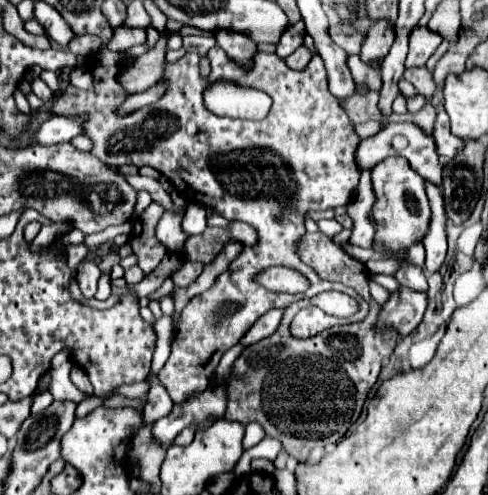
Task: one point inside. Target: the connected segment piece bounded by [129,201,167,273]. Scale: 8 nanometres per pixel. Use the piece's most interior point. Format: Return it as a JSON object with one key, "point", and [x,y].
{"point":[149,251]}

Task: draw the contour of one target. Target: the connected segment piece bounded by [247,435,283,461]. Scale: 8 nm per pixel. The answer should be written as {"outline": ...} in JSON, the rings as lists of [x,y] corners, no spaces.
{"outline":[[[265,435],[263,441],[261,441],[257,447],[253,447],[247,455],[253,455],[253,457],[265,457],[265,459],[269,459],[269,461],[275,461],[275,457],[281,453],[281,449],[283,449],[283,445],[281,445],[277,439]]]}

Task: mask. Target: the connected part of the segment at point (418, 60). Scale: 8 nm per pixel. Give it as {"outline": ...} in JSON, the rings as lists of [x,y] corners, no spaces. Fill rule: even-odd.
{"outline":[[[413,27],[409,33],[409,55],[407,55],[407,67],[421,67],[427,63],[427,59],[433,55],[433,51],[439,47],[443,37],[429,27]]]}

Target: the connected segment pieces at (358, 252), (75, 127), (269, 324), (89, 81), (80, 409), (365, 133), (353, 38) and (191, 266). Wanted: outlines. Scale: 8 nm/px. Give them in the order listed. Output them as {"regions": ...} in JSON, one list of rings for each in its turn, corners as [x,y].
{"regions":[[[[343,243],[341,245],[353,259],[361,261],[361,263],[367,263],[367,259],[371,259],[375,255],[373,249],[363,249],[363,247],[355,247],[355,245],[349,245],[349,243]]],[[[51,117],[37,129],[33,137],[39,145],[65,143],[81,133],[81,125],[83,121],[79,117]]],[[[273,309],[273,311],[269,311],[269,313],[265,313],[265,315],[257,321],[257,325],[253,325],[253,327],[245,333],[245,337],[241,337],[241,345],[249,347],[249,345],[253,345],[253,343],[257,343],[257,341],[261,341],[261,339],[265,339],[265,337],[269,337],[271,333],[275,333],[275,329],[277,329],[279,323],[281,323],[281,317],[283,317],[283,309]]],[[[78,67],[70,72],[68,80],[71,85],[80,89],[91,89],[93,87],[93,78],[90,72]]],[[[87,397],[87,399],[83,399],[79,405],[77,405],[77,413],[75,413],[75,417],[85,417],[87,413],[91,413],[95,407],[99,407],[99,405],[103,405],[103,399],[101,397]]],[[[367,121],[367,123],[361,123],[361,125],[355,125],[355,133],[359,135],[359,139],[365,139],[378,133],[381,129],[381,125],[377,121]]],[[[339,21],[329,25],[329,35],[333,39],[335,45],[339,45],[347,55],[357,55],[361,49],[361,41],[363,37],[359,35],[359,31],[353,25],[343,25]]],[[[183,261],[183,265],[171,275],[175,287],[179,287],[179,289],[189,287],[189,285],[201,275],[203,267],[205,267],[205,265],[201,265],[199,261]]]]}

